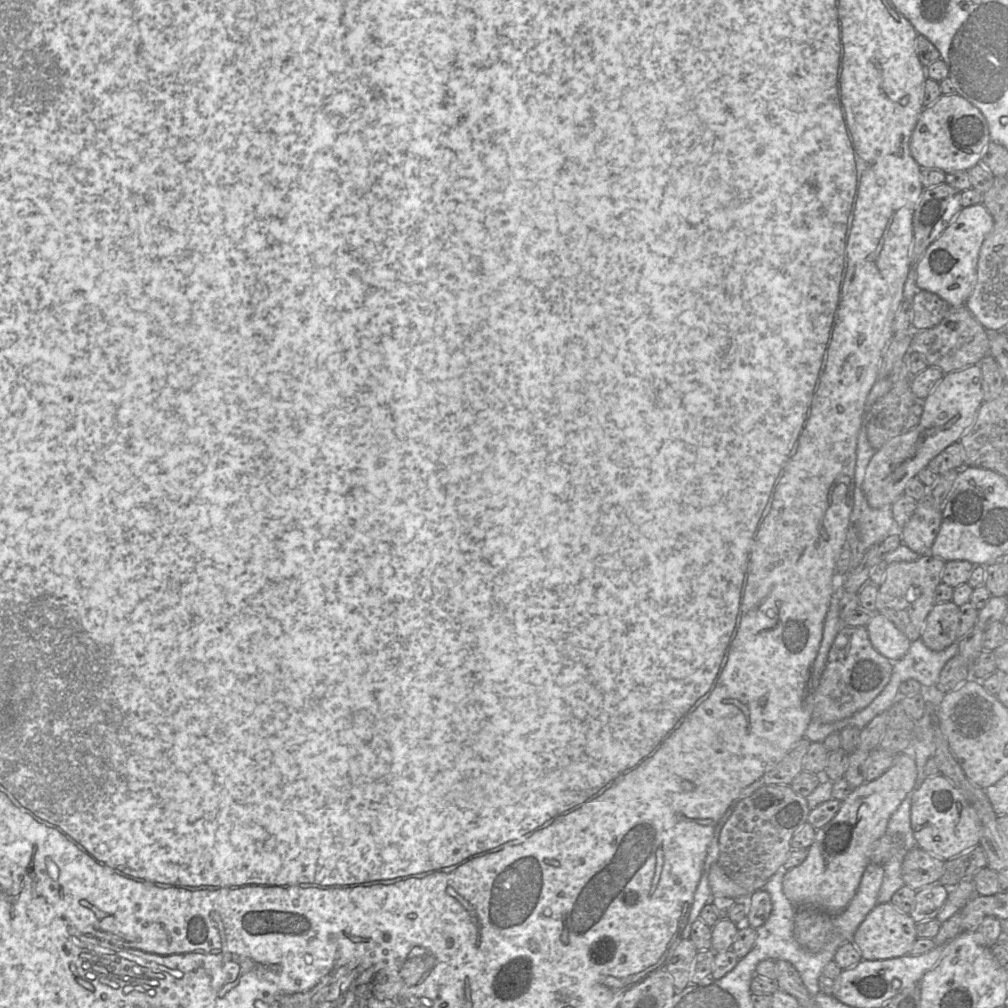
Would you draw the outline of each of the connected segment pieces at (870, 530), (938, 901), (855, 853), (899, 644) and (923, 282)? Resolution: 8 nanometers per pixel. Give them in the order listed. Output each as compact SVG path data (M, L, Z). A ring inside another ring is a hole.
M862 484L855 485L850 519L852 526L859 532L859 540L863 543L865 552L890 535L900 535L901 527L894 520L891 507L870 507L864 496Z
M936 883L917 890L915 906L909 916L916 923L937 918L947 899L949 889Z
M898 753L891 767L879 778L853 789L841 802L834 818L816 829L807 857L799 866L784 874L783 893L797 908L810 907L836 915L855 896L862 875L870 864L872 845L885 834L892 814L912 790L917 778L914 759Z
M873 613L865 627L873 647L889 661L896 662L907 653L911 641L884 615Z
M983 204L963 207L915 264L918 288L938 295L950 307L965 305L976 282L980 248L993 224L994 220Z

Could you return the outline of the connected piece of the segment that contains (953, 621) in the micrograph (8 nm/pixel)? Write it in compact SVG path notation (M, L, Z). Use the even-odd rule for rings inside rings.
M951 601L935 604L919 638L932 651L942 651L959 638L959 607Z

